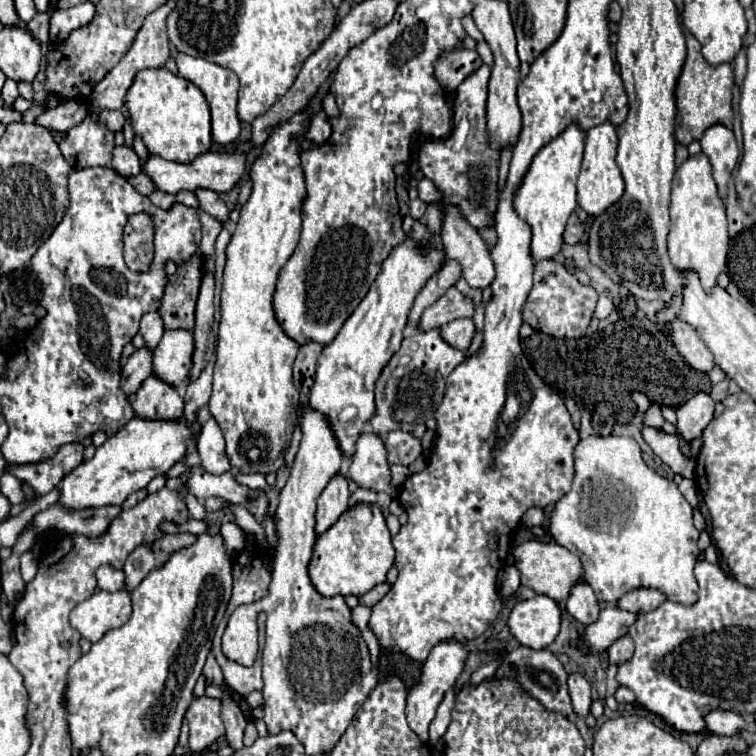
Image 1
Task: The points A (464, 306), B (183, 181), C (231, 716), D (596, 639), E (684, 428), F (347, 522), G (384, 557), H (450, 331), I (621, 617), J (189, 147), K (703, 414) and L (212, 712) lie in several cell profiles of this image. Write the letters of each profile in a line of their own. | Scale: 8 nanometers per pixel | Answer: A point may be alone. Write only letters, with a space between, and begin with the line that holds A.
A
B
C
D I
E K
F G
H
J
L

